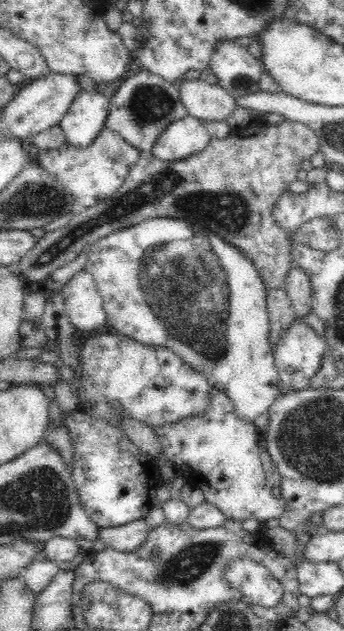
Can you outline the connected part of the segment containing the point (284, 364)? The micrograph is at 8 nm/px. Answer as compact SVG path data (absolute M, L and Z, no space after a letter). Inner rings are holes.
M293 321L282 334L278 345L274 348L275 366L278 370L278 382L284 391L298 391L309 387L311 379L321 366L323 354L326 352L326 342L305 322Z

